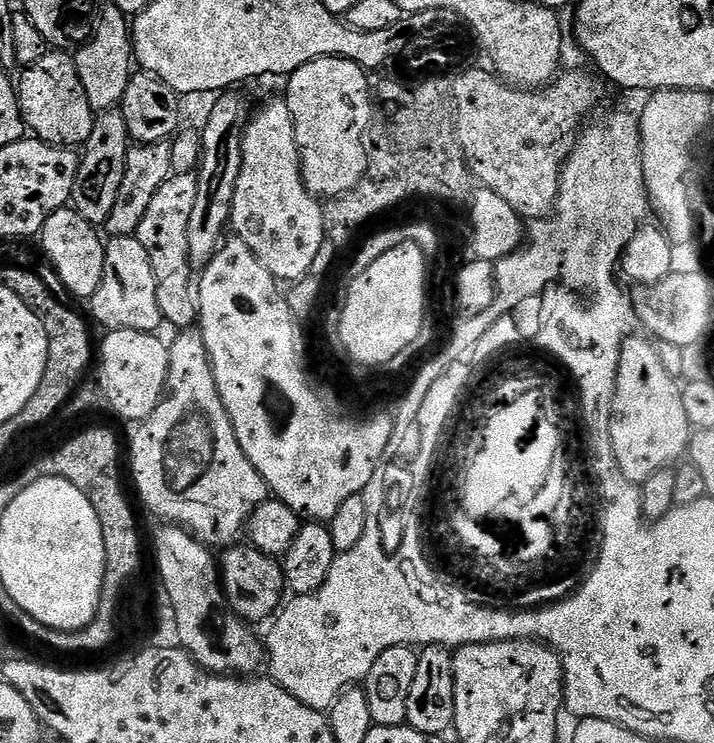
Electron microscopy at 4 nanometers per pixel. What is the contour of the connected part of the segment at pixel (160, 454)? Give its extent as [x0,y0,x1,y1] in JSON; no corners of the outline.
[132,330,270,546]

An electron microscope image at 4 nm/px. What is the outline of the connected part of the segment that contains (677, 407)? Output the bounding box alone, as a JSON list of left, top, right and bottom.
[610,334,694,486]

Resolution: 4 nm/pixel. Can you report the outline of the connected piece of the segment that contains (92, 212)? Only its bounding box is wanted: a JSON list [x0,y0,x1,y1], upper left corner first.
[71,109,130,226]

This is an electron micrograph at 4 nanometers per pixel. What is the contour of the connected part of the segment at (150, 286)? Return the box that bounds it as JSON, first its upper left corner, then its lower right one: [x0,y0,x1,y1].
[90,236,162,333]

